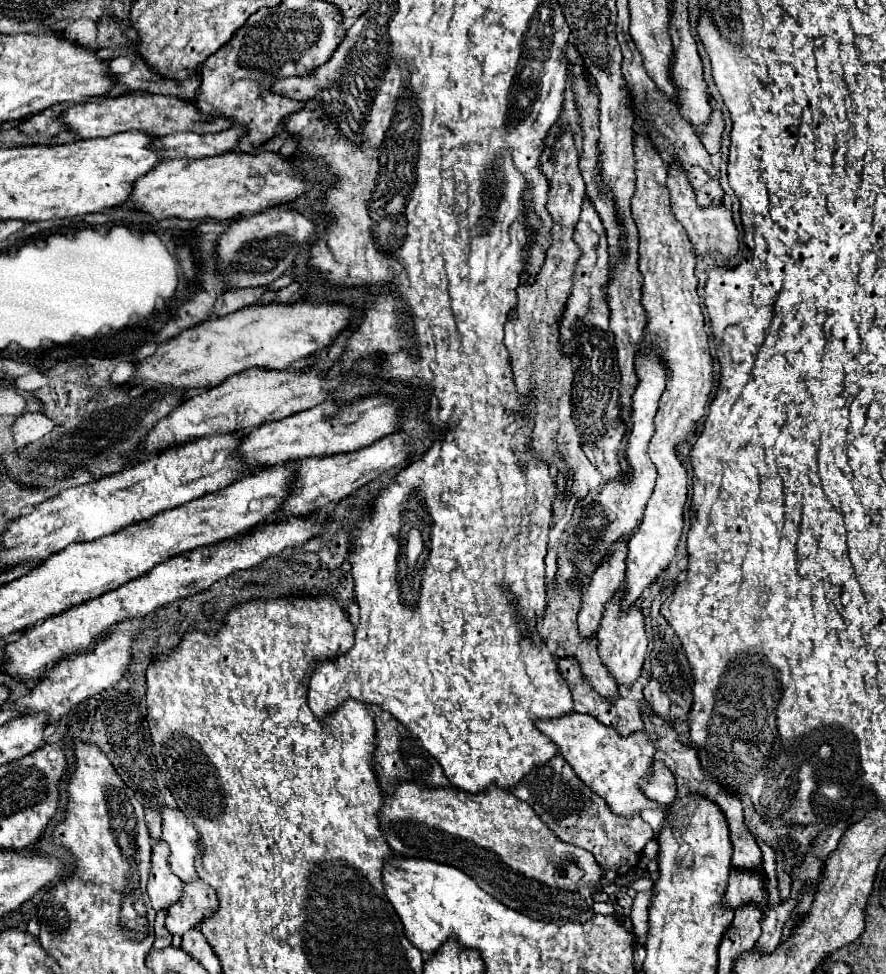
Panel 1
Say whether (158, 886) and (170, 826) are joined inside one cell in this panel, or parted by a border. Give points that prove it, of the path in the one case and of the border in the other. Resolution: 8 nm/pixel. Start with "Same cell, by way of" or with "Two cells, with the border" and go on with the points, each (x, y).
Two cells, with the border (161, 839), (163, 839), (168, 844), (170, 850), (169, 866), (171, 867), (171, 870), (184, 883)

